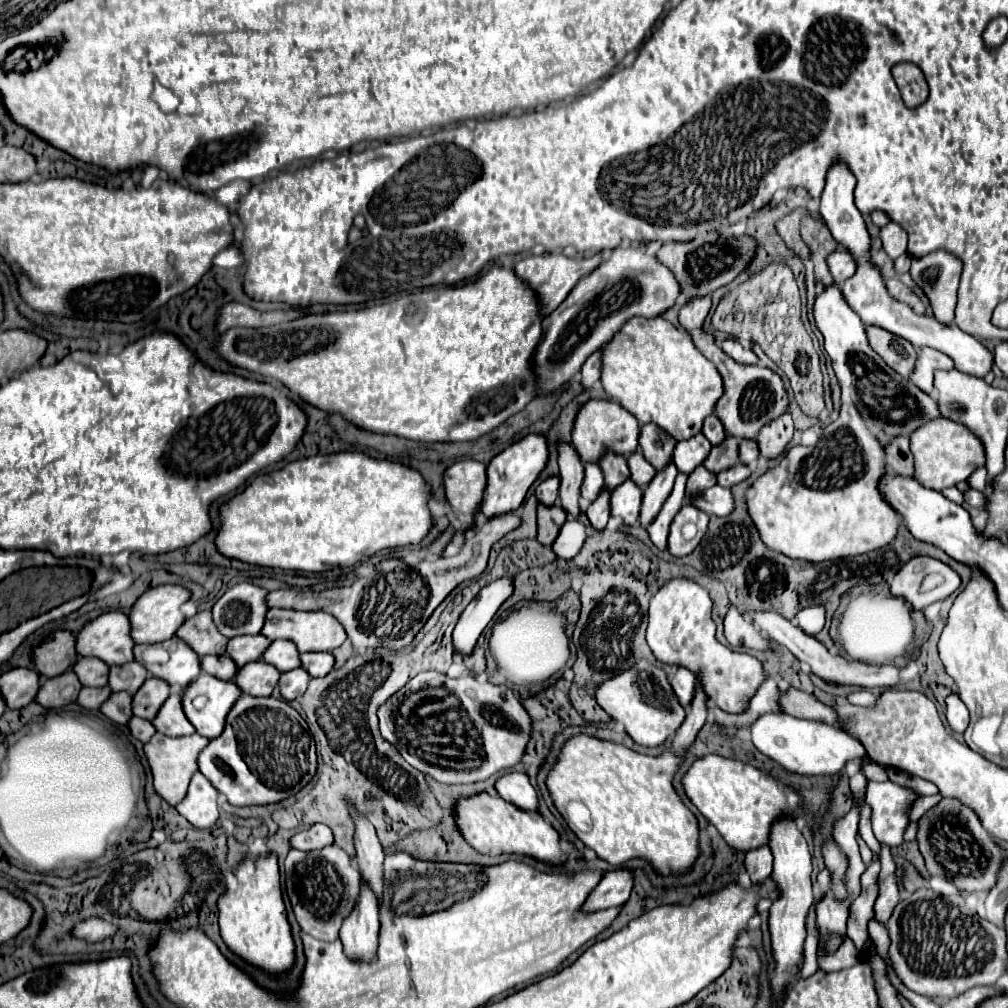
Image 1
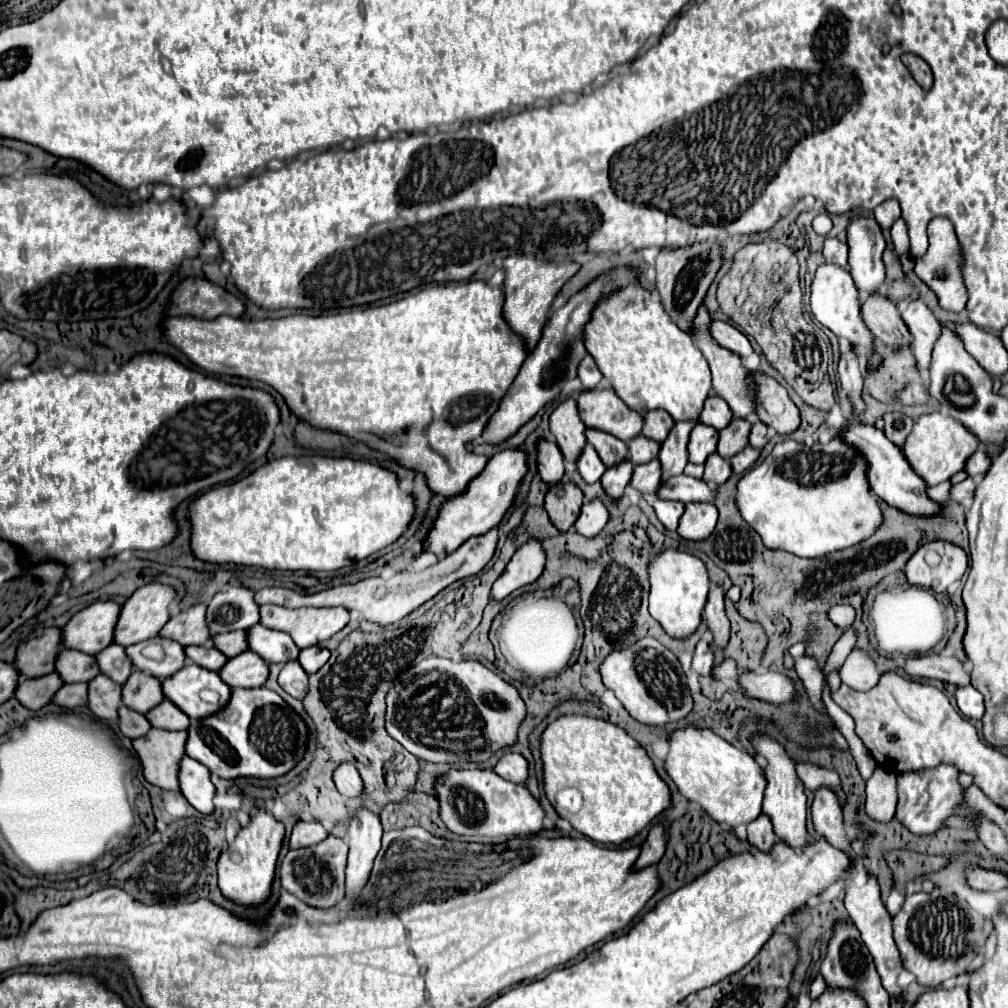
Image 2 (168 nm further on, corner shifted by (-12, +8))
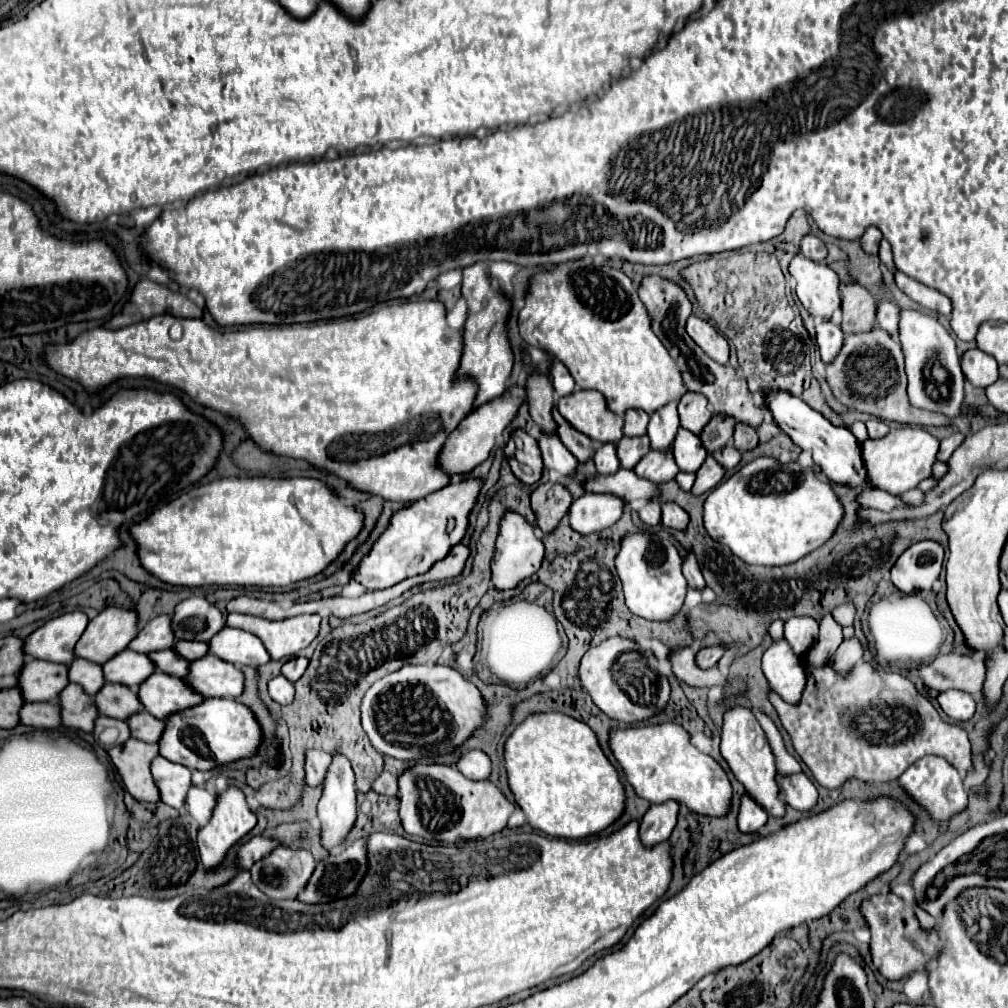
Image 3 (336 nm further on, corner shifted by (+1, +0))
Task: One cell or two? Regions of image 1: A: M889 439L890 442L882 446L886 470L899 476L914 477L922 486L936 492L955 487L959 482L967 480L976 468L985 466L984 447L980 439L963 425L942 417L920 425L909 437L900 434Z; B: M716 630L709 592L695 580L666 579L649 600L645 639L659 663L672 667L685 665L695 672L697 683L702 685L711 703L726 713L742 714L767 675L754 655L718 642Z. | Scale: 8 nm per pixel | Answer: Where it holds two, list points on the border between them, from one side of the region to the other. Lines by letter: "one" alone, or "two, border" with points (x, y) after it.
A: two, border (909, 437), (908, 446), (912, 456), (913, 476)
B: one

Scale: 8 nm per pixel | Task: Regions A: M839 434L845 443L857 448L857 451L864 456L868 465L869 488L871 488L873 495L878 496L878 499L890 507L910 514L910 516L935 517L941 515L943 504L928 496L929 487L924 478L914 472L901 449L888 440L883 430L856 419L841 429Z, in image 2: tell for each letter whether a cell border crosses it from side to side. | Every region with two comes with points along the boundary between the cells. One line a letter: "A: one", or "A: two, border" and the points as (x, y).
A: one

